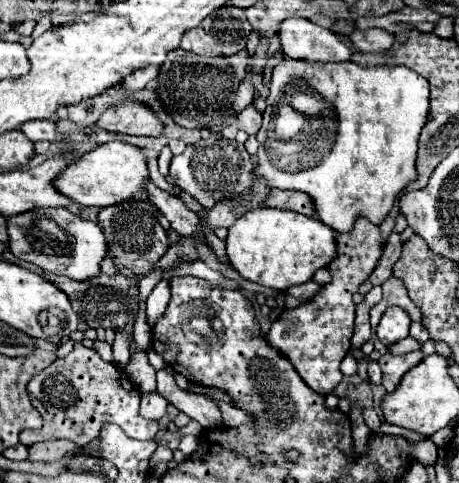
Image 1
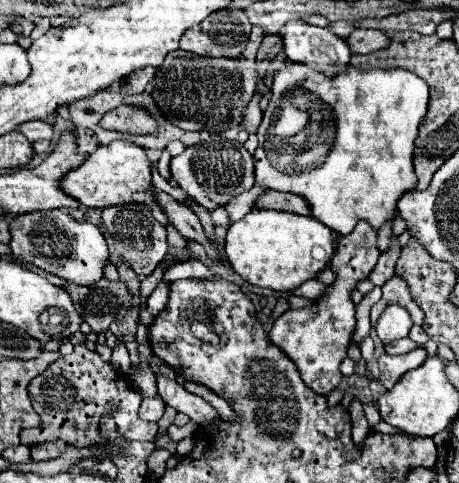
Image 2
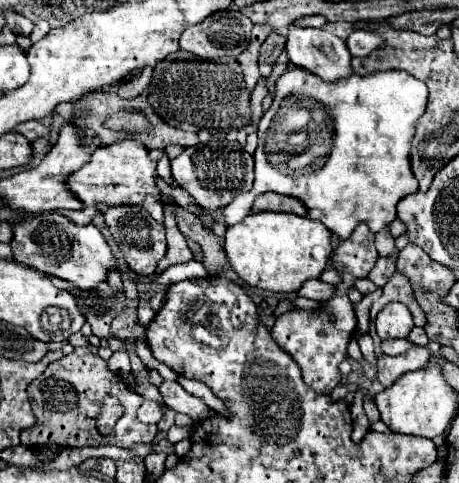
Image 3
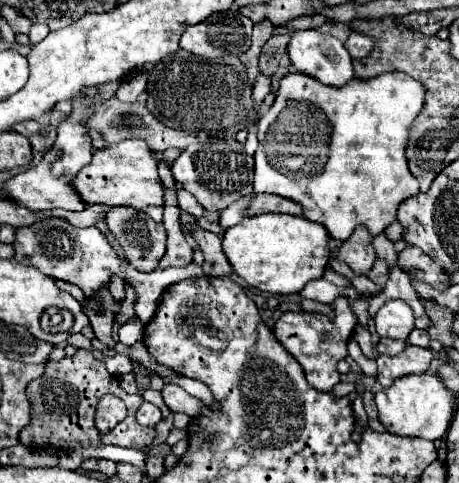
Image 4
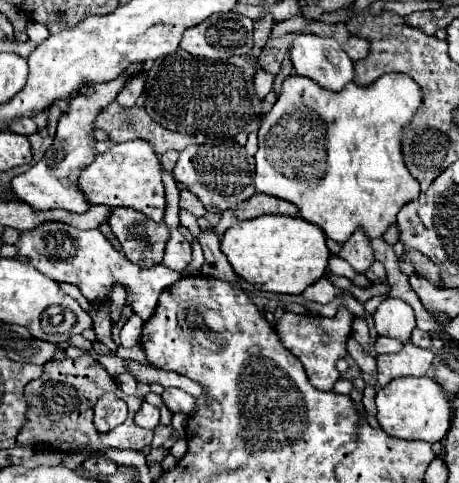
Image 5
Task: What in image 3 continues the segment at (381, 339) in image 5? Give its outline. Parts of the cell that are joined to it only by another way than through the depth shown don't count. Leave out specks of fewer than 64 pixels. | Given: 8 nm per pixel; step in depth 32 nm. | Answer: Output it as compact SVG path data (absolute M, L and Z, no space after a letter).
M382 340L380 350L382 350L384 354L388 354L388 356L396 356L396 354L406 352L406 350L412 348L412 346L414 346L414 344L408 342L408 340Z

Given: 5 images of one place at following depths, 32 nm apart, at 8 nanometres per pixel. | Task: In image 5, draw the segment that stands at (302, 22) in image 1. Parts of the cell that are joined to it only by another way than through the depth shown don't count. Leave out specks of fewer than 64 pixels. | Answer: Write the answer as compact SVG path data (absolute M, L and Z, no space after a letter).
M298 34L290 56L298 76L310 78L320 88L340 92L352 82L352 60L344 54L334 38L322 38L316 34Z

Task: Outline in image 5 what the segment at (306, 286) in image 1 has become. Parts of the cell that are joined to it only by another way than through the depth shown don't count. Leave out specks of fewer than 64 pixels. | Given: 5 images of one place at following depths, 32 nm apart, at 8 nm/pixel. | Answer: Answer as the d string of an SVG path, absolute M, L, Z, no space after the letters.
M322 278L322 280L318 280L316 284L312 284L302 296L304 296L304 300L312 300L312 302L318 302L318 304L328 304L328 302L330 302L332 298L336 298L340 292L342 292L342 290L334 288L334 284L332 284L330 280Z

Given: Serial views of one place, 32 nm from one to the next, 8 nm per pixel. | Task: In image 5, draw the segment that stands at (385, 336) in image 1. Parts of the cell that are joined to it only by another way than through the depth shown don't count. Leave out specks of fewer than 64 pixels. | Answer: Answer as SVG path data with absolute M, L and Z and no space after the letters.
M384 298L374 312L376 332L380 336L390 336L400 342L408 342L412 330L416 328L414 310L400 298Z

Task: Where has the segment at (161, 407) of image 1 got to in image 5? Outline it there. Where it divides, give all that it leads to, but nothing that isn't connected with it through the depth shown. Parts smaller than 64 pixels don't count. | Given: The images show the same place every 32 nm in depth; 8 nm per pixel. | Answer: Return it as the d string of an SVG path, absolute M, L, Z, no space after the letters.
M142 402L142 408L136 412L134 416L134 422L140 426L140 428L148 428L148 430L154 430L160 422L160 412L156 406L148 404L148 402Z

